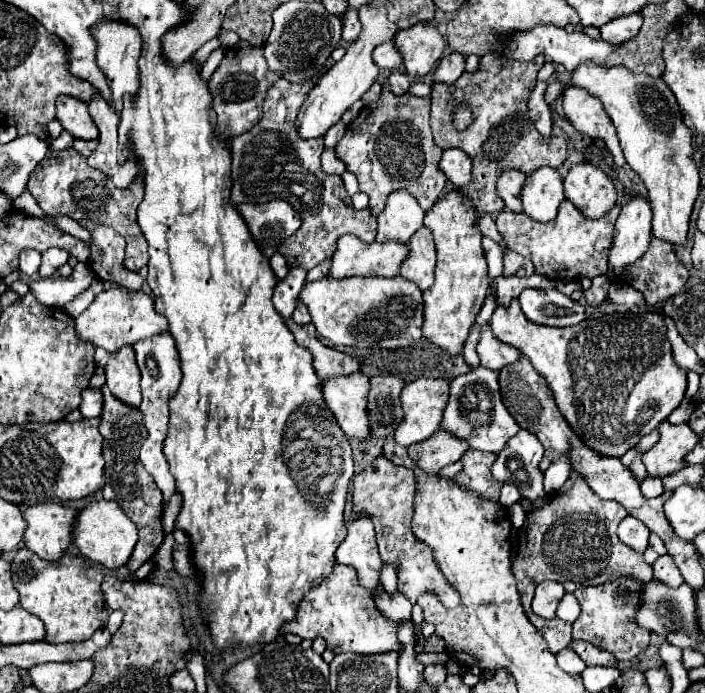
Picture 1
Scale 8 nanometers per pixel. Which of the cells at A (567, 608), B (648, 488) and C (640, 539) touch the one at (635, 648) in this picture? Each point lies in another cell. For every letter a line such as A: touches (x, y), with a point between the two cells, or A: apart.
A: touches (580, 607)
B: apart
C: apart

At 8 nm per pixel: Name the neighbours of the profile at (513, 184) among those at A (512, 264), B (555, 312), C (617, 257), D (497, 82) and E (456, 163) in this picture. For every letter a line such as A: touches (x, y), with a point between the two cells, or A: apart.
A: apart
B: apart
C: apart
D: touches (500, 176)
E: apart

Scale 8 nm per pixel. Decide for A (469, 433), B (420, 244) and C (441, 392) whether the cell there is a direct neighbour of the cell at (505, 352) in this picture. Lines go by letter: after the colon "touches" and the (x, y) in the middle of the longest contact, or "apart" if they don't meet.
A: touches (488, 367)
B: apart
C: apart

